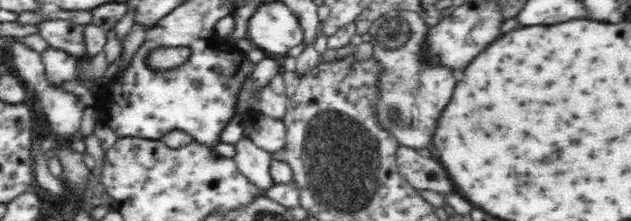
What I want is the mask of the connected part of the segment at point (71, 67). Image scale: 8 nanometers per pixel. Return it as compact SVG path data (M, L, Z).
M49 46L41 54L47 80L51 86L61 89L63 82L76 80L77 58L67 52Z

